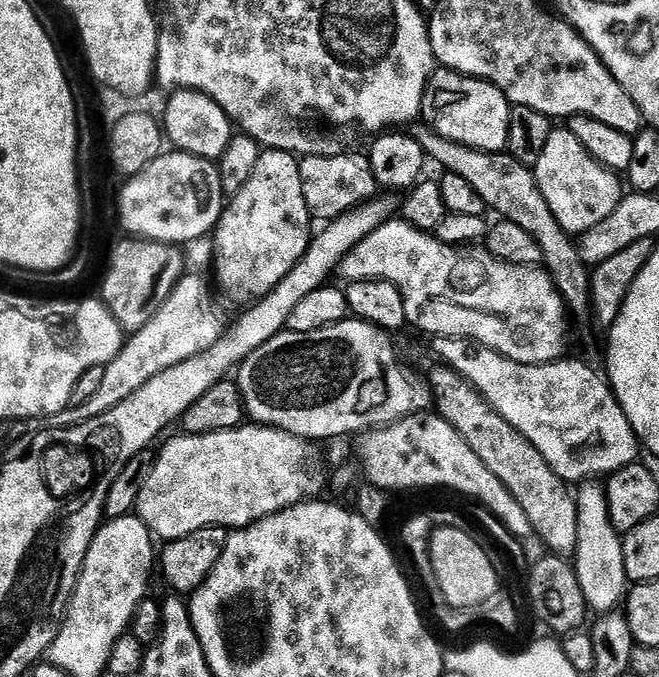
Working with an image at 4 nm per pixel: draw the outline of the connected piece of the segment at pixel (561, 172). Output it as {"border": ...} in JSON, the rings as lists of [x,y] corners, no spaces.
{"border":[[[553,130],[534,171],[542,198],[550,202],[554,218],[558,218],[558,222],[570,234],[585,232],[598,226],[598,222],[610,218],[626,195],[625,189],[620,189],[621,177],[598,163],[584,149],[582,142],[578,142],[578,138],[574,138],[574,134],[567,130]]]}

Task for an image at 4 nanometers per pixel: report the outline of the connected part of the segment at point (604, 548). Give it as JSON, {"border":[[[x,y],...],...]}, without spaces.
{"border":[[[588,478],[579,485],[575,493],[578,510],[578,546],[574,557],[576,577],[582,586],[589,609],[593,613],[603,614],[613,611],[616,604],[625,599],[630,587],[626,574],[626,562],[622,558],[624,541],[621,533],[610,522],[608,509],[608,490],[603,483],[595,484],[595,479]]]}

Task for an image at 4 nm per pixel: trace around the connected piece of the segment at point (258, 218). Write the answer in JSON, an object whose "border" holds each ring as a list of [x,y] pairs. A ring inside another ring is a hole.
{"border":[[[268,150],[261,151],[257,165],[254,166],[253,172],[250,174],[249,180],[238,190],[236,195],[225,203],[224,212],[220,215],[220,220],[216,223],[212,240],[212,260],[216,263],[216,284],[239,306],[248,306],[253,302],[265,296],[267,292],[272,292],[278,286],[278,282],[282,282],[282,278],[286,278],[286,274],[290,274],[290,270],[294,267],[301,258],[304,257],[304,252],[314,235],[314,219],[311,213],[308,212],[306,198],[302,194],[302,174],[300,173],[300,160],[295,155],[286,151]]]}

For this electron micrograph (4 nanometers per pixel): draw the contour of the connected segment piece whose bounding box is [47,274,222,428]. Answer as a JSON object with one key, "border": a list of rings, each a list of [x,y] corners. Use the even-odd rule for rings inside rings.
{"border":[[[184,275],[174,286],[170,298],[160,308],[160,312],[154,314],[154,318],[150,318],[150,322],[146,322],[146,326],[142,326],[125,339],[121,352],[106,365],[102,383],[90,398],[90,402],[82,402],[82,406],[77,408],[71,406],[63,408],[58,414],[47,417],[48,421],[51,424],[69,424],[71,428],[76,427],[77,424],[85,424],[88,420],[106,414],[106,410],[118,406],[118,402],[130,398],[130,394],[134,394],[134,390],[138,390],[146,382],[150,382],[150,378],[154,378],[154,374],[162,374],[162,370],[166,370],[170,366],[178,366],[178,362],[186,362],[186,358],[197,356],[199,352],[204,352],[210,346],[214,346],[214,342],[218,342],[218,338],[222,334],[222,324],[220,328],[220,316],[214,309],[208,308],[207,300],[207,282],[200,276]]]}

